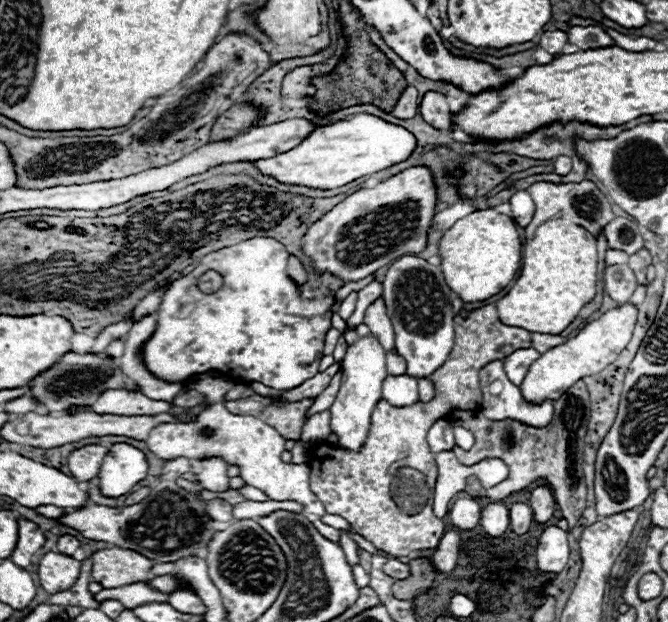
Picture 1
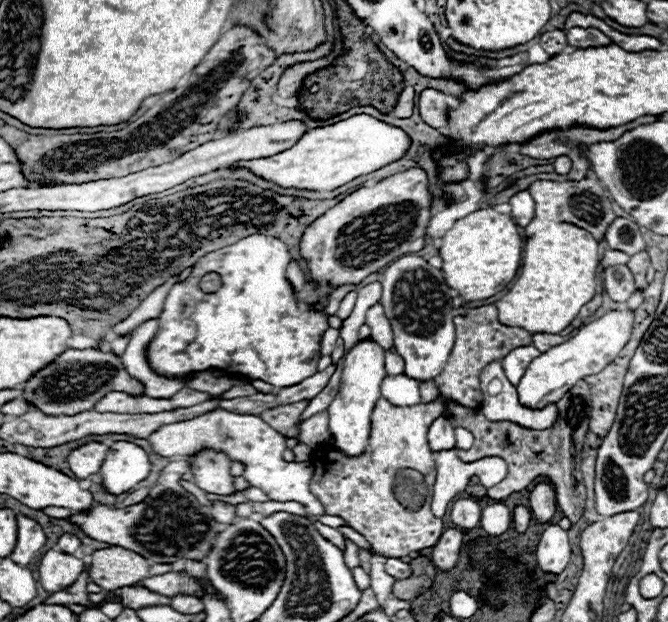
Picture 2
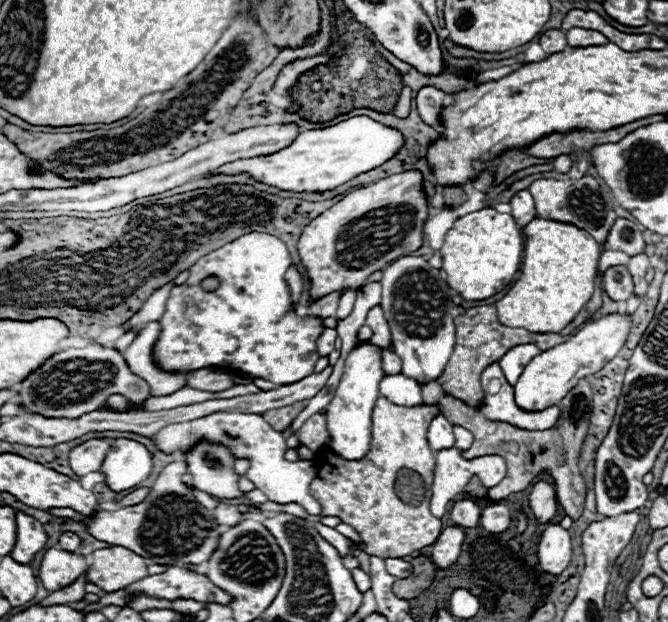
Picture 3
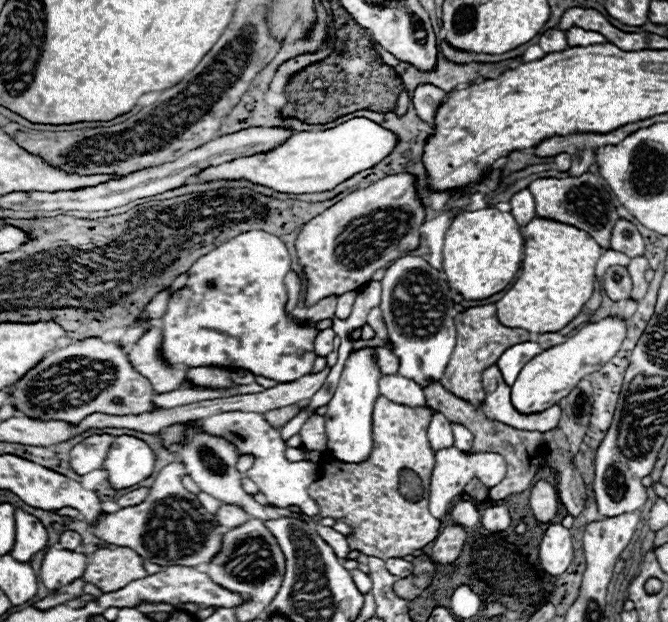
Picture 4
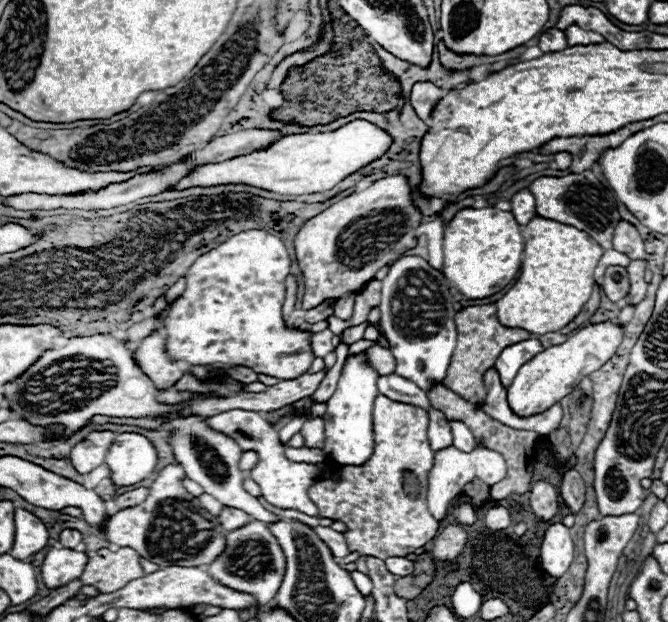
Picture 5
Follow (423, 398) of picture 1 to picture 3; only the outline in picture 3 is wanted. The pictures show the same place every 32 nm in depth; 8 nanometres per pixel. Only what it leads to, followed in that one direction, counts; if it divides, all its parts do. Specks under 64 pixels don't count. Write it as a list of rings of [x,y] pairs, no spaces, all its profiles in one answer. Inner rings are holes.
[[[586,380],[578,382],[578,386],[574,386],[574,390],[570,390],[570,394],[566,394],[566,398],[562,398],[562,402],[558,402],[560,412],[562,412],[558,426],[554,426],[552,430],[546,430],[546,432],[538,432],[538,434],[530,434],[530,430],[518,430],[516,426],[510,426],[506,422],[488,420],[478,408],[466,406],[462,400],[448,396],[438,382],[424,384],[422,394],[424,394],[424,404],[438,406],[440,412],[452,424],[464,426],[474,434],[472,448],[462,452],[464,458],[474,458],[474,456],[482,456],[482,454],[498,454],[506,460],[508,474],[498,486],[488,490],[488,498],[502,500],[514,492],[522,492],[530,486],[530,482],[536,474],[546,470],[556,480],[558,504],[564,508],[566,516],[570,516],[572,520],[580,518],[580,514],[584,510],[584,500],[586,500],[586,484],[578,470],[578,454],[580,454],[584,436],[588,432],[588,416],[590,416],[590,406],[592,406],[592,388]]]

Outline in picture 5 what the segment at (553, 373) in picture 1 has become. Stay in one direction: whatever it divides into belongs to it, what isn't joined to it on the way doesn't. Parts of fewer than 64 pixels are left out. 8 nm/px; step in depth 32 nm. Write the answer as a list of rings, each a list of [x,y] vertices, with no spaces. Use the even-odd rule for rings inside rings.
[[[600,322],[594,326],[582,328],[578,334],[570,336],[566,344],[550,346],[544,352],[536,354],[532,360],[528,360],[522,366],[522,370],[518,370],[512,386],[508,388],[506,398],[508,398],[510,410],[520,418],[528,418],[548,410],[554,402],[560,402],[560,398],[570,394],[584,376],[604,366],[618,350],[622,338],[624,338],[622,328],[618,324]]]

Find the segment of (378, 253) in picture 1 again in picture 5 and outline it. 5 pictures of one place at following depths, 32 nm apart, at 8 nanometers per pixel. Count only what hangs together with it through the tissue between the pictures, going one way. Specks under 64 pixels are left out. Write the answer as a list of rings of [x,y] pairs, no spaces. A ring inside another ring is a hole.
[[[388,176],[304,222],[294,238],[294,252],[304,278],[302,310],[312,310],[326,298],[336,300],[368,284],[382,266],[396,262],[406,250],[416,246],[414,232],[420,226],[420,218],[410,198],[408,180],[404,176]]]

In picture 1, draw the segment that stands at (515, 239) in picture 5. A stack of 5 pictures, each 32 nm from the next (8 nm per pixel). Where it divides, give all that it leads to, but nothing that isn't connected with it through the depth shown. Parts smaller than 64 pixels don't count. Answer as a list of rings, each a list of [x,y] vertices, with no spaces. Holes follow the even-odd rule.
[[[486,208],[460,218],[450,230],[446,230],[440,240],[438,256],[442,258],[440,268],[446,284],[458,292],[464,302],[480,302],[498,294],[514,280],[520,270],[522,240],[516,222],[510,216]]]

